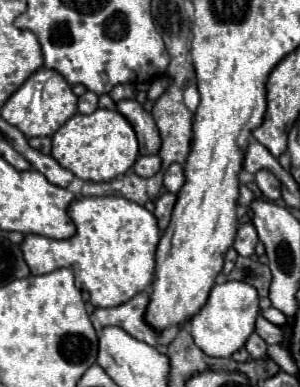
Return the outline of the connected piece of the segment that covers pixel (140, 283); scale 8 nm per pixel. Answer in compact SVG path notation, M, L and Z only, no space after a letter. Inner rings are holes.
M119 195L75 199L67 213L77 227L73 237L47 239L25 235L19 247L31 273L43 275L61 267L73 269L77 287L89 291L93 307L117 307L145 291L155 277L155 249L159 243L155 215Z

